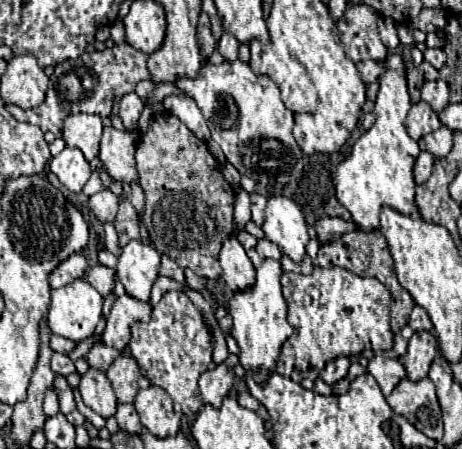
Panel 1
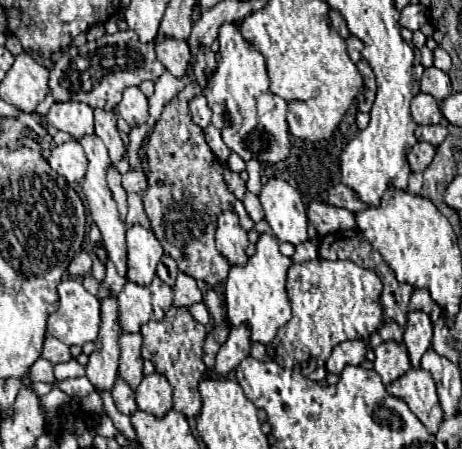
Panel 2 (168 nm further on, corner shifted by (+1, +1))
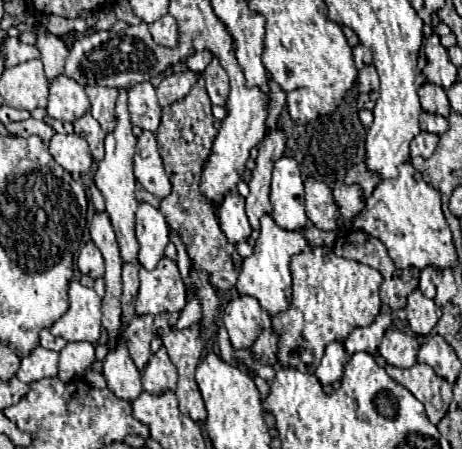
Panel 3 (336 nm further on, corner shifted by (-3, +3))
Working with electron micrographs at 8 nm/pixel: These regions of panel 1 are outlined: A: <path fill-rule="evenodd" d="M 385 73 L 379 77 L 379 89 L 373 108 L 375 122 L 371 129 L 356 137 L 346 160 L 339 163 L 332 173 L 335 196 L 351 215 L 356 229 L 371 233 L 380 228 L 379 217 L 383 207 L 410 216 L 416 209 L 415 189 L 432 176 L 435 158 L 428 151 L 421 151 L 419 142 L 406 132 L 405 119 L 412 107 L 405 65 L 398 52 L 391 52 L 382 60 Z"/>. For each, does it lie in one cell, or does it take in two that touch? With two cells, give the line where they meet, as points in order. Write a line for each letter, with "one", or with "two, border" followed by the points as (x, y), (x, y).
A: two, border (421, 151), (417, 155), (412, 167), (414, 181), (417, 184)

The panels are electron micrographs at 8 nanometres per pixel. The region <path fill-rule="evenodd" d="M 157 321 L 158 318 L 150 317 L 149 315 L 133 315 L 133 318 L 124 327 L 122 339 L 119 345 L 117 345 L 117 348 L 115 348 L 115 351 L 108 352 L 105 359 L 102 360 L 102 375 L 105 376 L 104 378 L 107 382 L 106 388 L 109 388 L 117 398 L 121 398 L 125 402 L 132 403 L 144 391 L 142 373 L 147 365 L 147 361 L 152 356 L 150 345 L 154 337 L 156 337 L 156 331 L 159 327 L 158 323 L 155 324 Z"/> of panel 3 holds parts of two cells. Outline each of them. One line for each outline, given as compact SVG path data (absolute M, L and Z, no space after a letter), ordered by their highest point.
M133 315L133 318L129 320L122 332L122 339L124 339L129 357L133 360L139 373L144 372L147 361L152 356L150 345L156 337L156 331L159 327L158 323L155 324L157 321L158 318L149 315Z
M121 339L114 352L108 352L102 360L103 373L109 390L125 400L132 403L144 391L142 373L135 367L133 360L129 357L124 339Z

